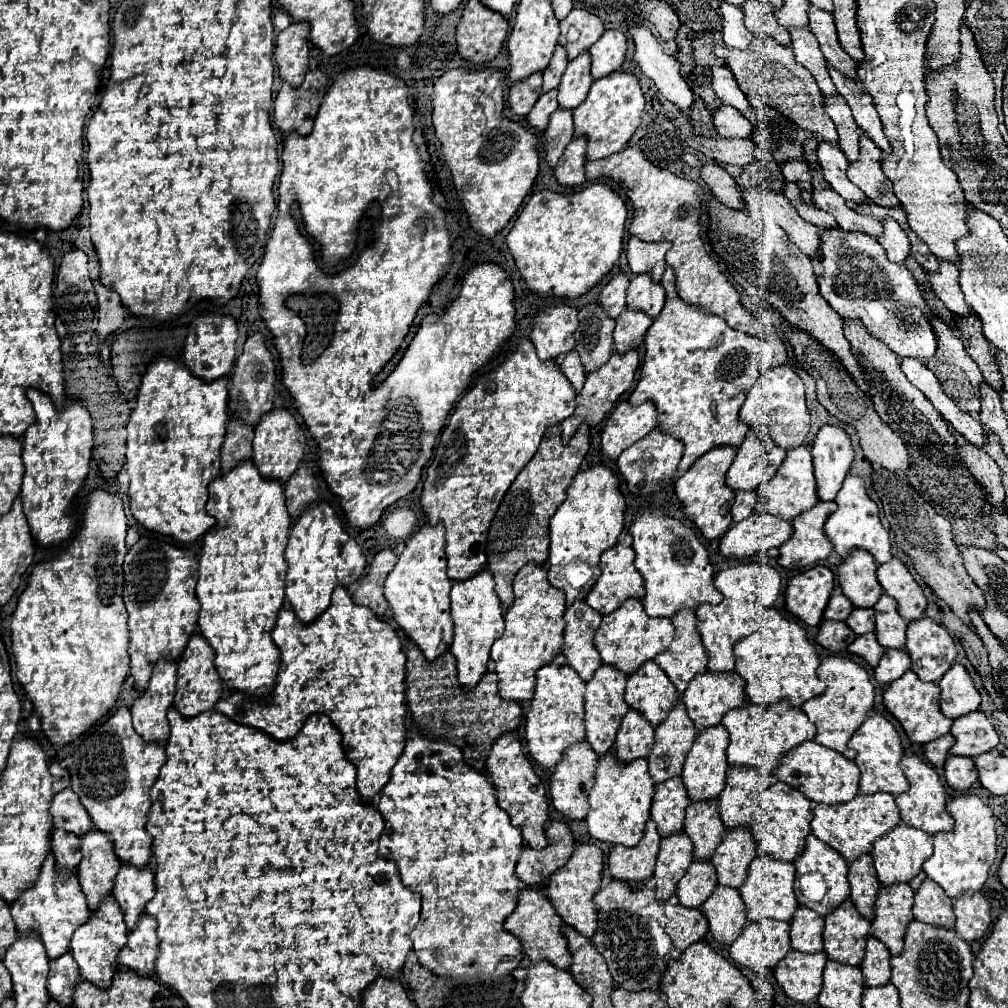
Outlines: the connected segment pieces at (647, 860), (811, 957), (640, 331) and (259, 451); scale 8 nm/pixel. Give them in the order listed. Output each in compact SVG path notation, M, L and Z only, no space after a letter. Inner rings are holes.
M651 820L651 822L647 822L647 830L635 848L613 846L609 860L607 860L611 878L625 880L625 882L649 880L653 876L659 842L661 842L661 836L655 828L655 822Z
M791 950L775 968L775 980L795 1002L811 1002L819 996L823 984L823 968L827 956L823 952L803 954Z
M627 308L617 318L617 326L613 332L613 342L615 342L617 354L627 354L629 350L639 348L643 344L643 338L647 334L651 322L653 320L647 314Z
M285 408L271 410L255 426L253 464L257 466L257 470L263 478L285 484L287 478L299 468L303 454L305 454L305 430L295 422L295 418L289 414L289 410L285 410Z

